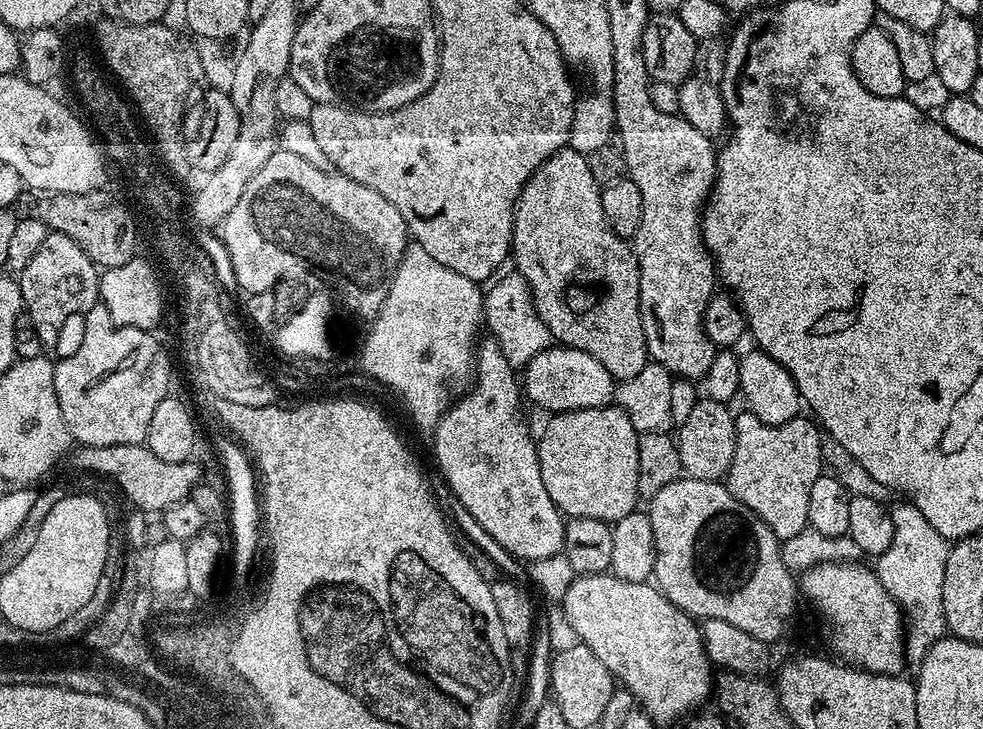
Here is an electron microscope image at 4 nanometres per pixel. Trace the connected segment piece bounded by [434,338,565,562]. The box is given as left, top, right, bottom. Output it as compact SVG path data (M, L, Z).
M486 338L486 340L481 339L479 341L478 355L474 361L474 383L463 395L464 394L465 396L462 397L457 404L455 401L455 403L449 407L448 411L444 413L444 417L440 419L440 425L434 429L434 436L436 436L436 464L440 467L440 470L438 470L439 475L443 477L450 491L458 498L460 505L475 518L478 522L478 526L482 526L482 530L486 530L486 534L490 534L490 538L494 538L494 542L498 542L498 546L505 548L509 556L515 558L517 561L524 560L523 562L531 562L561 555L564 550L565 521L562 519L560 509L556 507L556 503L550 498L550 494L546 494L546 482L542 482L540 459L536 453L538 444L534 436L528 433L528 424L524 421L523 414L520 413L522 388L518 383L517 369L513 368L510 362L506 360L506 355L503 354L502 350L499 348L498 342L493 338Z

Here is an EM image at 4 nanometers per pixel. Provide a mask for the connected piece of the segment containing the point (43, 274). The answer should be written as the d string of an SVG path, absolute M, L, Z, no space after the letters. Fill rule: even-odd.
M49 232L38 254L18 273L20 293L24 299L26 320L36 331L36 340L43 351L52 354L60 344L60 331L71 316L79 317L93 308L100 300L100 277L98 265L66 234Z

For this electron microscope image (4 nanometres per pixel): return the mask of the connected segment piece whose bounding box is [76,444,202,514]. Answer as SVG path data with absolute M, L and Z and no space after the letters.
M119 444L118 446L87 446L79 449L76 464L80 470L87 470L97 477L107 478L126 497L129 505L137 504L137 509L148 514L160 514L174 506L174 502L189 499L197 484L201 483L200 468L193 462L162 462L144 444Z

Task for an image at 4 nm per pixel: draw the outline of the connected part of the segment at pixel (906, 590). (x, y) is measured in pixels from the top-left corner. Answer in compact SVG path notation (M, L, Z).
M902 500L889 511L895 526L894 538L888 549L875 559L874 571L887 593L901 608L906 623L905 659L912 662L912 648L916 648L920 640L928 640L929 649L947 633L945 611L942 609L942 586L950 544L911 501Z

